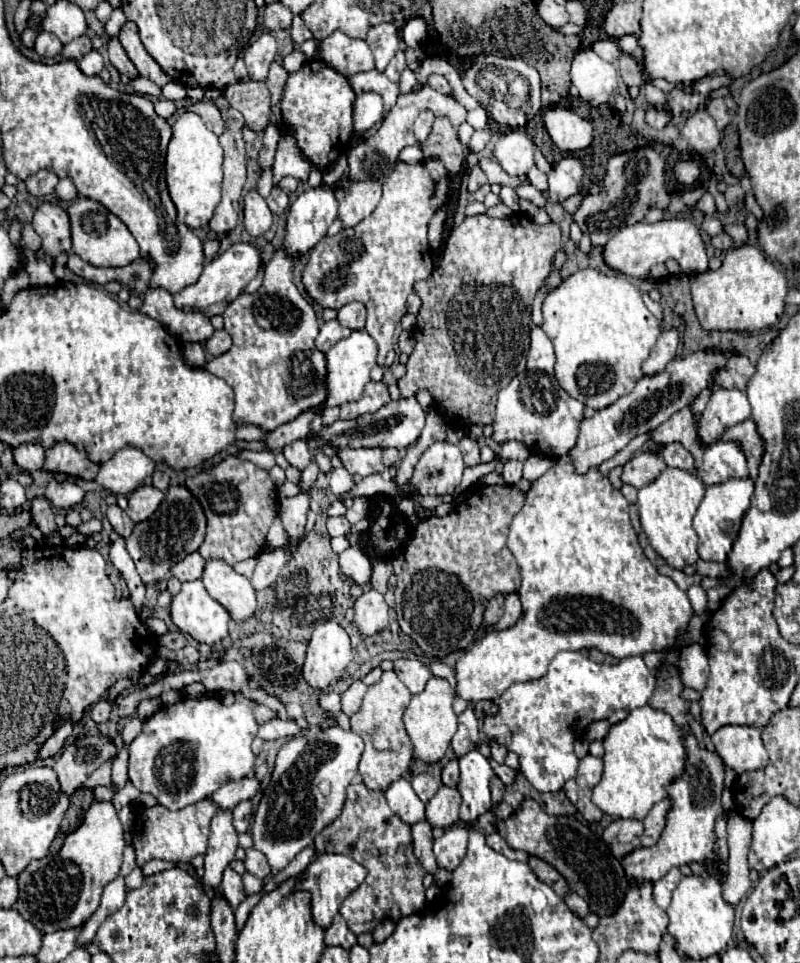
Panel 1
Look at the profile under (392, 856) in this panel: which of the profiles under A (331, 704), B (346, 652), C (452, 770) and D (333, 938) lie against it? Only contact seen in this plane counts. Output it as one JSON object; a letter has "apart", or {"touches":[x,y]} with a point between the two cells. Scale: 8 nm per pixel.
{"A":"apart","B":"apart","C":"apart","D":{"touches":[347,924]}}

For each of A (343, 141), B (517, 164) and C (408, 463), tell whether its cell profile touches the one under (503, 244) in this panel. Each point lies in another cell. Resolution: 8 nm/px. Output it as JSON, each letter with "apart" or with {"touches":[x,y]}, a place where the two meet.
{"A":"apart","B":"apart","C":{"touches":[441,415]}}

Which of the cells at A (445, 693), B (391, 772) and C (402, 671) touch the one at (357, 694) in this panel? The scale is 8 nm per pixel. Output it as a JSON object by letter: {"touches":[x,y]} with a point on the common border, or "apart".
{"A":"apart","B":{"touches":[361,703]},"C":"apart"}

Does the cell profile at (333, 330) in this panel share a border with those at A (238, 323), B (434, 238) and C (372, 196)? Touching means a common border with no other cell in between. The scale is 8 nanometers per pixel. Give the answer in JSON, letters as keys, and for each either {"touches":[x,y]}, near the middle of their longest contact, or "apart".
{"A":{"touches":[314,343]},"B":"apart","C":"apart"}

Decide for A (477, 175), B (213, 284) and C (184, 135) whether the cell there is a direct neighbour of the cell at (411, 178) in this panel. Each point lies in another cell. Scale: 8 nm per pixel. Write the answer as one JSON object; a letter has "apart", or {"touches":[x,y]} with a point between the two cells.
{"A":"apart","B":"apart","C":"apart"}

